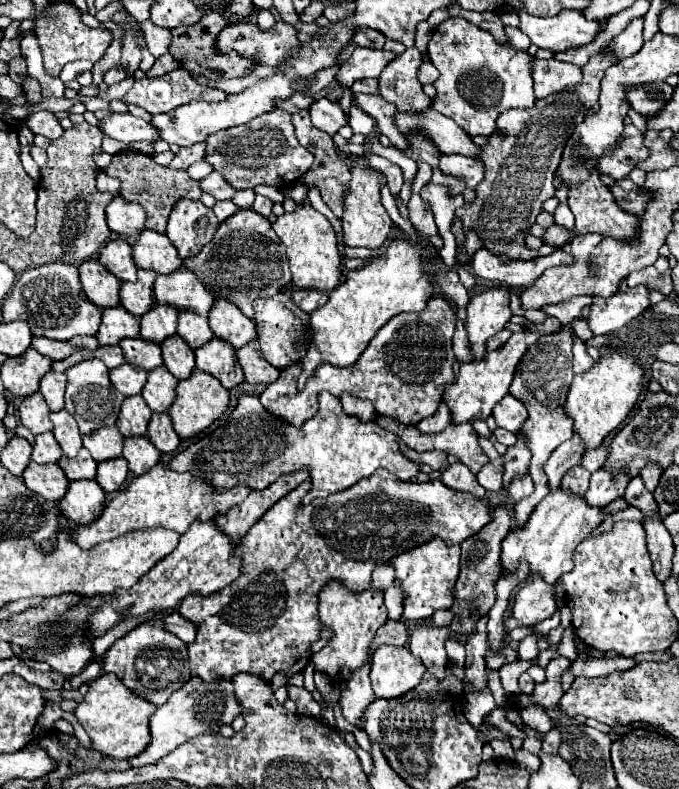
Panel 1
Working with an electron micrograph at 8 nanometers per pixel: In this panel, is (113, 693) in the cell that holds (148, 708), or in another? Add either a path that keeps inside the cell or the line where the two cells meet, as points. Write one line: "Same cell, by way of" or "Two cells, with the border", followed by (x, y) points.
Same cell, by way of (131, 707)

